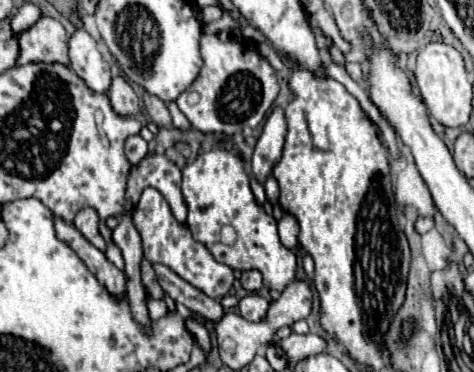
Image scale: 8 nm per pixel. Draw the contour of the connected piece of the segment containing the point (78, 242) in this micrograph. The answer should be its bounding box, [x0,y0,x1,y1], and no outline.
[54,218,126,300]

